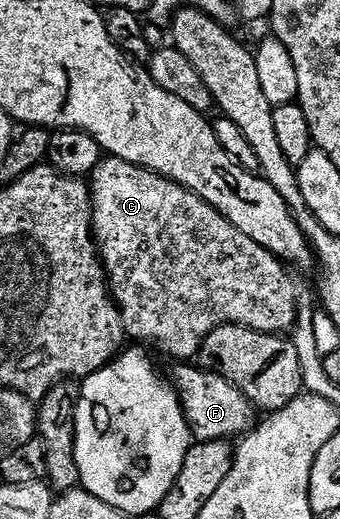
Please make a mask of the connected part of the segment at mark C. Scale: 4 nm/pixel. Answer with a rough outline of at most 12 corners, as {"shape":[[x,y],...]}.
{"shape":[[103,157],[92,233],[127,335],[190,360],[285,335],[291,271],[170,178]]}

